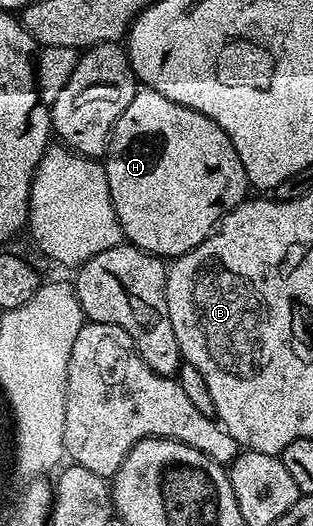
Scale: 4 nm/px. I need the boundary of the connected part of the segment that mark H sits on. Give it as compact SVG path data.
M145 86L139 87L132 102L128 102L128 110L114 123L104 163L112 206L123 237L140 251L159 258L177 258L200 246L223 216L240 206L251 191L240 154L236 154L228 134L212 118L180 106L172 98L164 98L164 94Z

